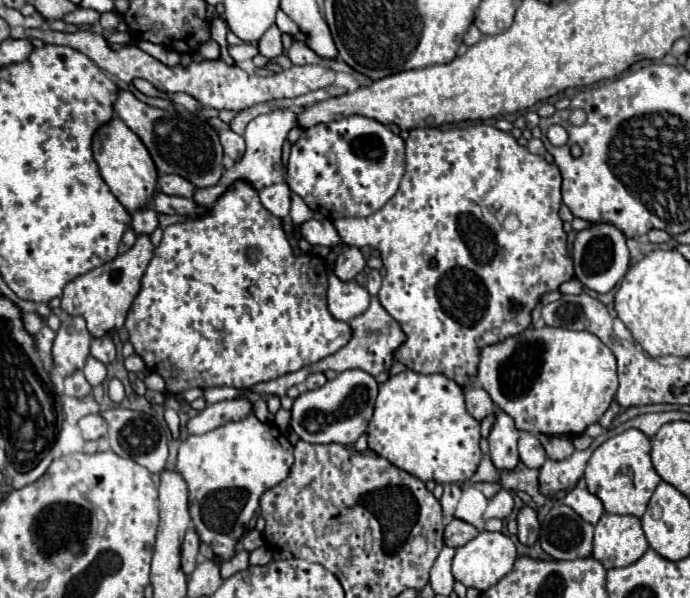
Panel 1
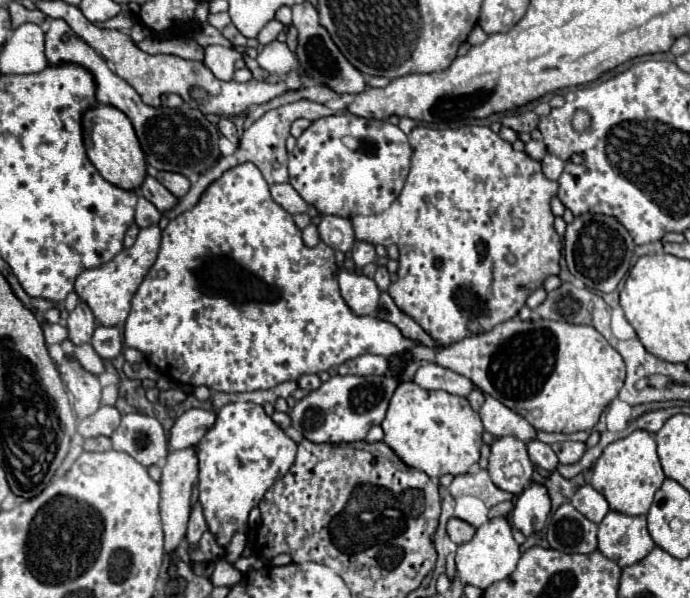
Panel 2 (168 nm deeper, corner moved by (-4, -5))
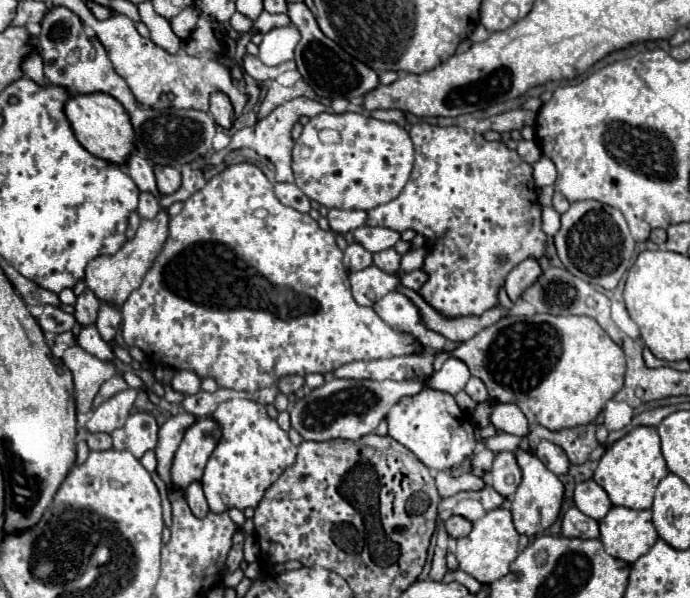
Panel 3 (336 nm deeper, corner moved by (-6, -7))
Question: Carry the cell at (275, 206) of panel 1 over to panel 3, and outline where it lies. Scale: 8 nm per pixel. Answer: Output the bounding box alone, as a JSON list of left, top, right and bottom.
[274,184,310,212]

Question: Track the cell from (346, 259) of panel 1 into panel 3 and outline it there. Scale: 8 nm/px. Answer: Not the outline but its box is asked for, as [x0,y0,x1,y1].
[354,226,400,252]

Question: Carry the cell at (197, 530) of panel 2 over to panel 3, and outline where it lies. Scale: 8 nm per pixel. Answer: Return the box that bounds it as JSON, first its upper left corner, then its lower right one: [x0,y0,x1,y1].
[186,482,208,516]

